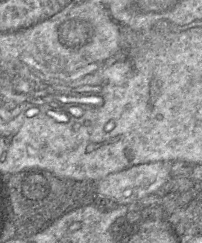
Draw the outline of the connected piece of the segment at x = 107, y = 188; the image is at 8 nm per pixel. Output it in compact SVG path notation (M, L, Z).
M156 161L111 173L96 182L96 190L115 200L118 205L136 205L170 179L172 163L173 161Z

